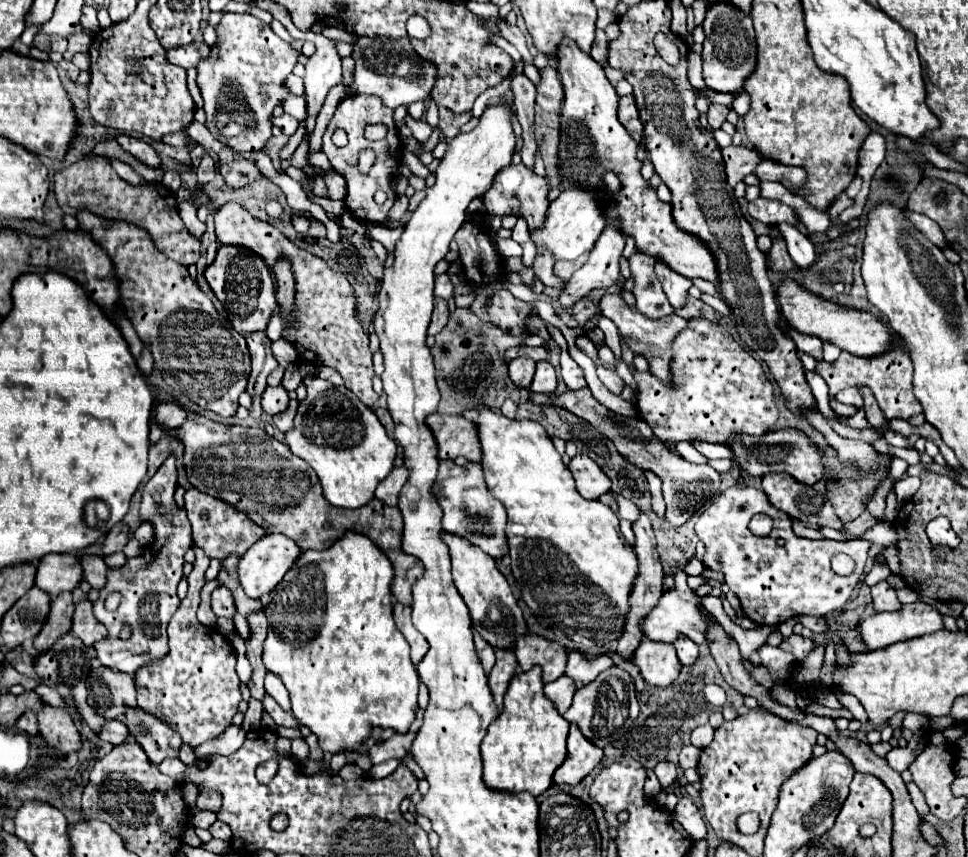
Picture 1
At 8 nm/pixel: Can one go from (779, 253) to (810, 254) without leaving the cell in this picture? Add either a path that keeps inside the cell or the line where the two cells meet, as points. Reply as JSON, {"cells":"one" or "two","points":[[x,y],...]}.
{"cells":"two","points":[[777,224],[777,226],[780,228],[782,232],[783,238],[786,240],[786,245],[790,257],[794,260],[794,263],[797,264],[799,268]]}

